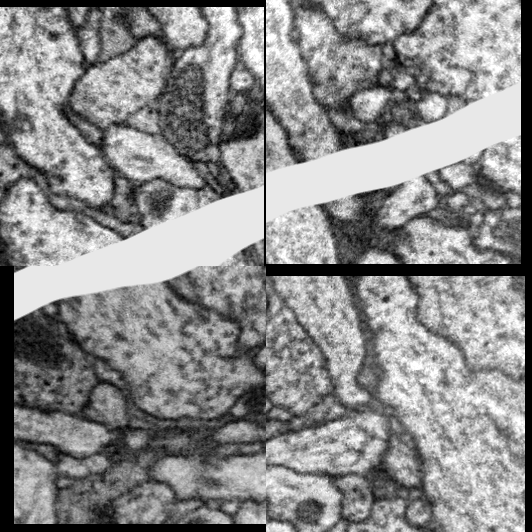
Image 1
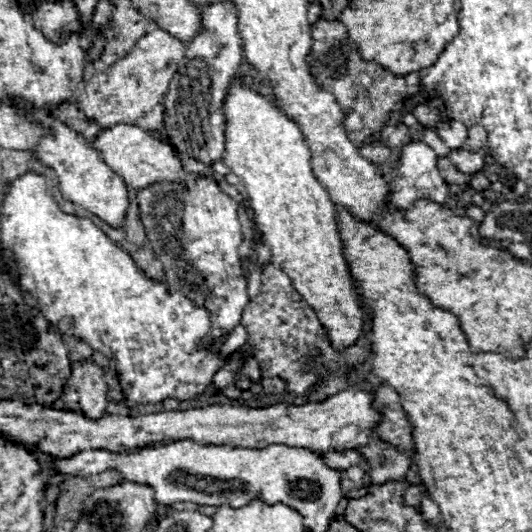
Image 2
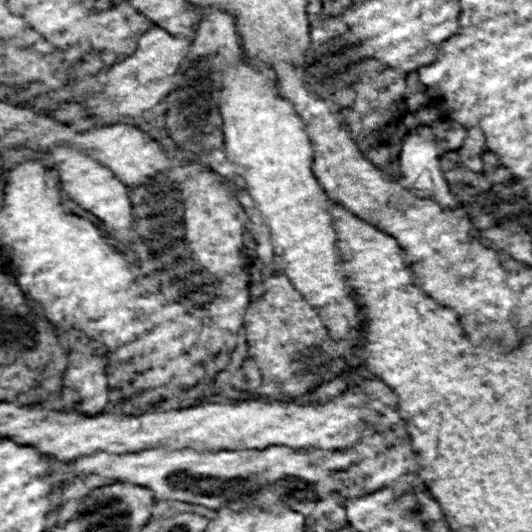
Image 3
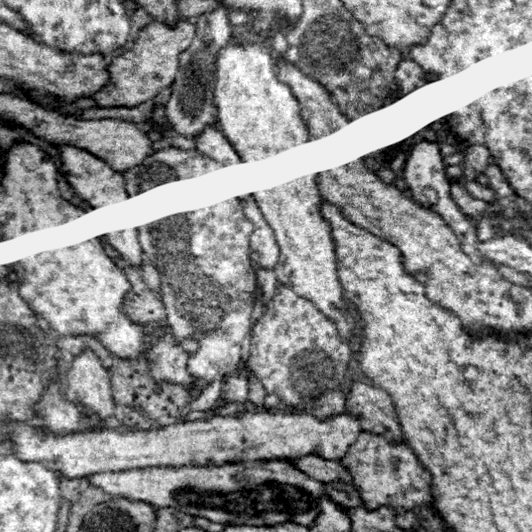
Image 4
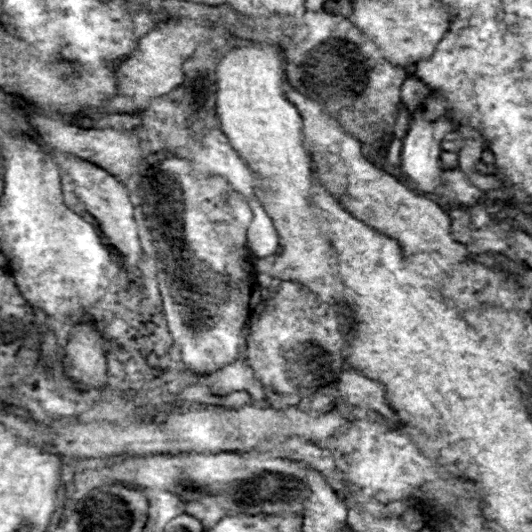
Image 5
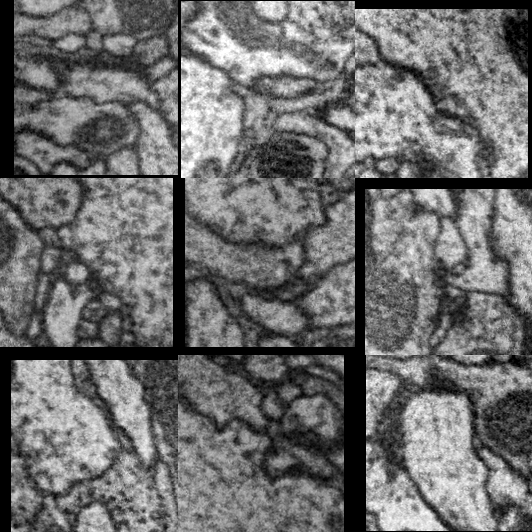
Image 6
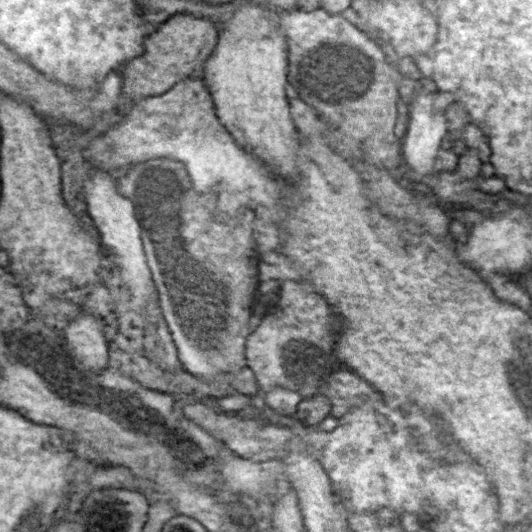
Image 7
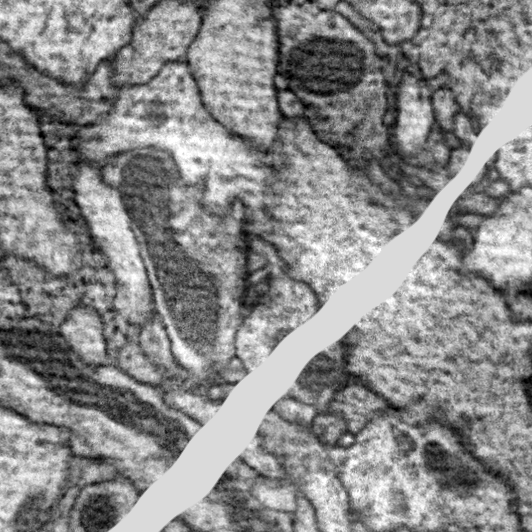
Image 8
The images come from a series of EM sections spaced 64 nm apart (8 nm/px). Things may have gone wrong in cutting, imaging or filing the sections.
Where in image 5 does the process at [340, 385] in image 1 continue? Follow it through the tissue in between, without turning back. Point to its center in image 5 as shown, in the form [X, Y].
[266, 131]

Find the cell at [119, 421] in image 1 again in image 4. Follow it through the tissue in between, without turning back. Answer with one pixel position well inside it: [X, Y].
[87, 383]

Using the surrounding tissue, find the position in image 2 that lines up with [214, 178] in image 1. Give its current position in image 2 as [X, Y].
[223, 189]

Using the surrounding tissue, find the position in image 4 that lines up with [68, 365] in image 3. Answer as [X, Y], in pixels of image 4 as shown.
[72, 378]

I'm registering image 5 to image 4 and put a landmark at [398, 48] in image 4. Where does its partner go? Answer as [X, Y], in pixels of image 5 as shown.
[404, 68]

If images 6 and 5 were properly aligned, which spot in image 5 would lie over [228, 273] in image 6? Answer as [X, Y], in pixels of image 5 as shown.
[44, 104]

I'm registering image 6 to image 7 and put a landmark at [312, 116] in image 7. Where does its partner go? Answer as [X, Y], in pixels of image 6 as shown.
[501, 469]

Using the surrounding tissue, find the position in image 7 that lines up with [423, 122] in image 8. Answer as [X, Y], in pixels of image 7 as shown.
[434, 132]

